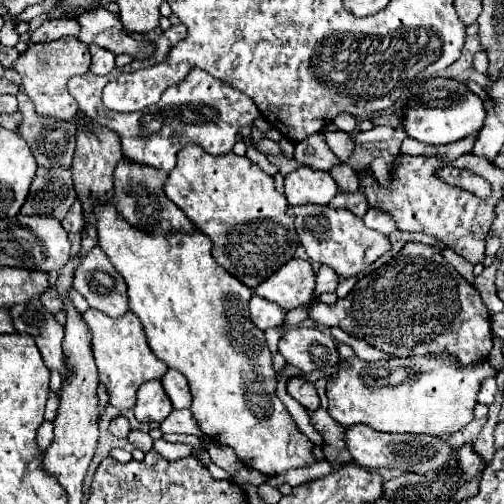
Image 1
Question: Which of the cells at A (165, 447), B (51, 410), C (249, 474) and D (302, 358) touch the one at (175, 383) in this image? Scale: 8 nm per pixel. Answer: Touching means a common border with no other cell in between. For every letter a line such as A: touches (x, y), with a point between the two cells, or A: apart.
A: apart
B: apart
C: apart
D: apart

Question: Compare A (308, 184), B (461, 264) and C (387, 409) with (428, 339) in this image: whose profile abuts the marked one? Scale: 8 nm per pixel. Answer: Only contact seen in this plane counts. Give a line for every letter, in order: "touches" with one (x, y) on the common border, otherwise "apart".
A: apart
B: touches (454, 268)
C: touches (440, 352)

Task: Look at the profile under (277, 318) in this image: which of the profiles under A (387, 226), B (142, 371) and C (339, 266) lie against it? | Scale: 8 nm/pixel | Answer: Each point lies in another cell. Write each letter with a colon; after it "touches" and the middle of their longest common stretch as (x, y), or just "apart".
A: apart
B: apart
C: apart

